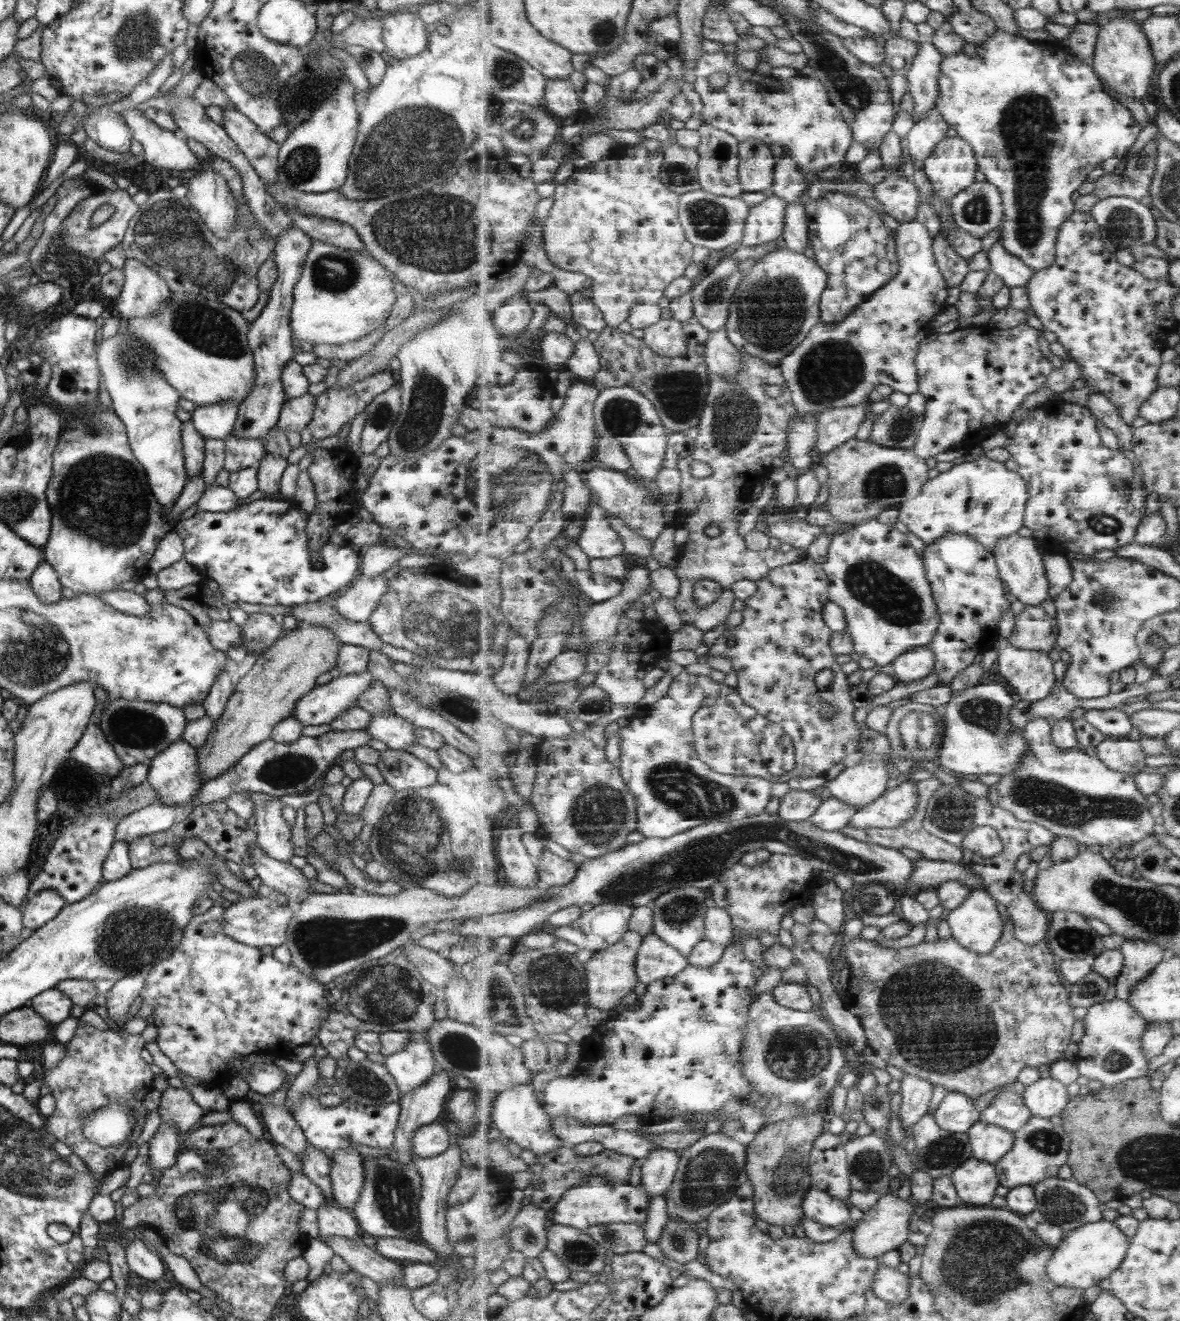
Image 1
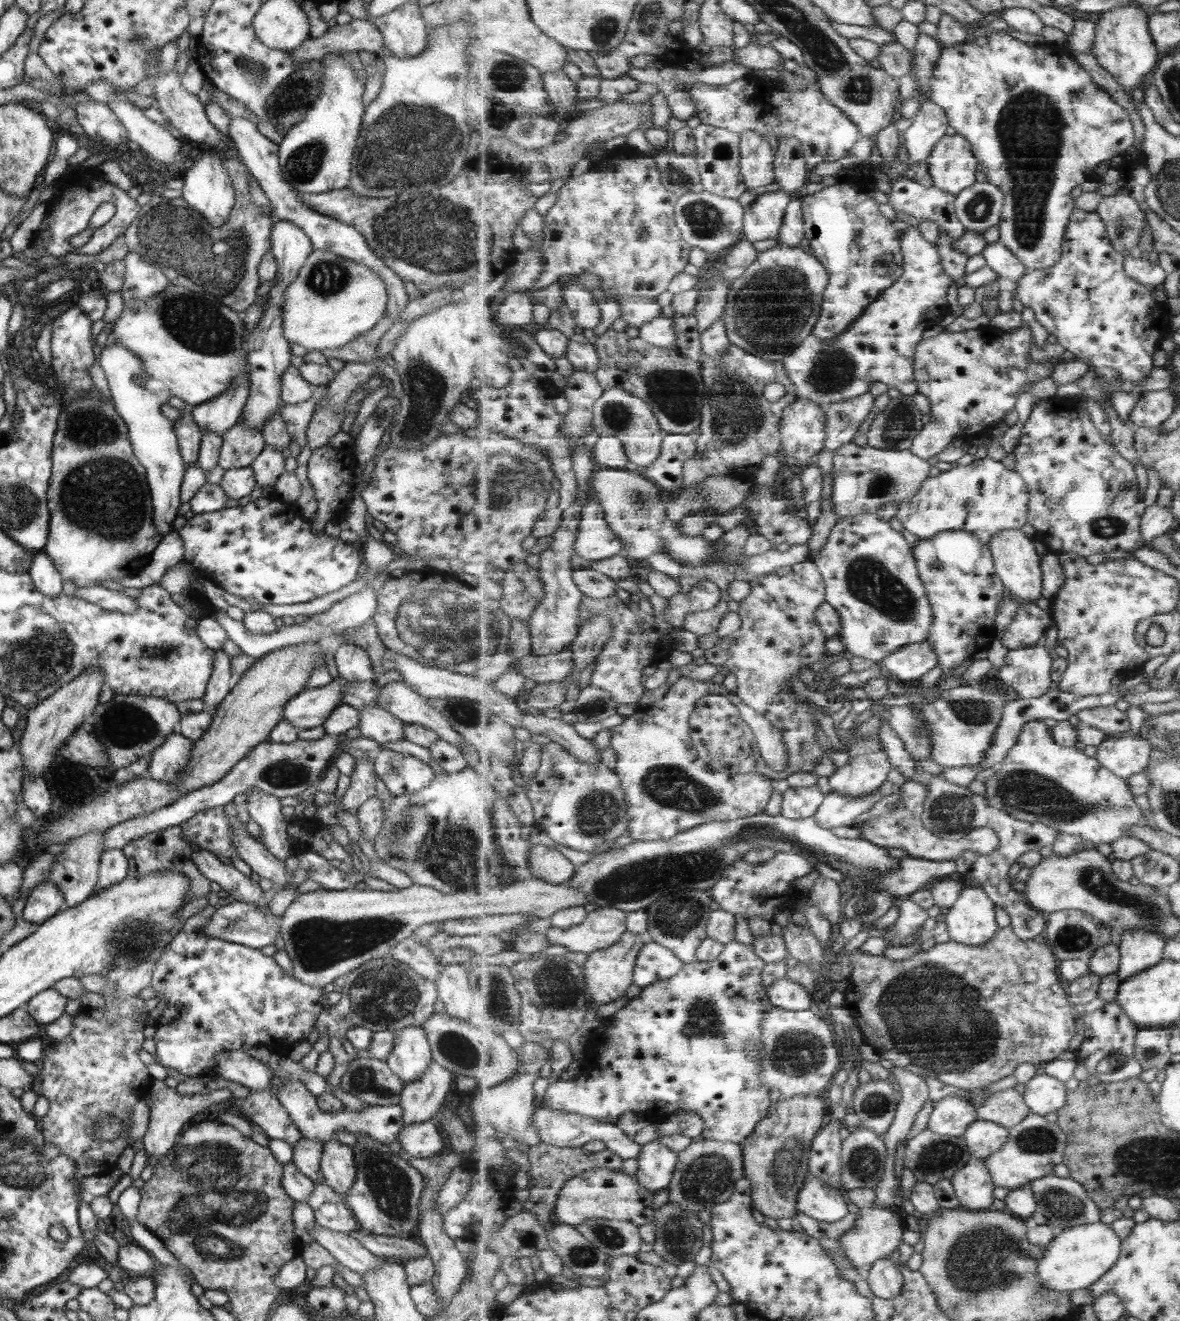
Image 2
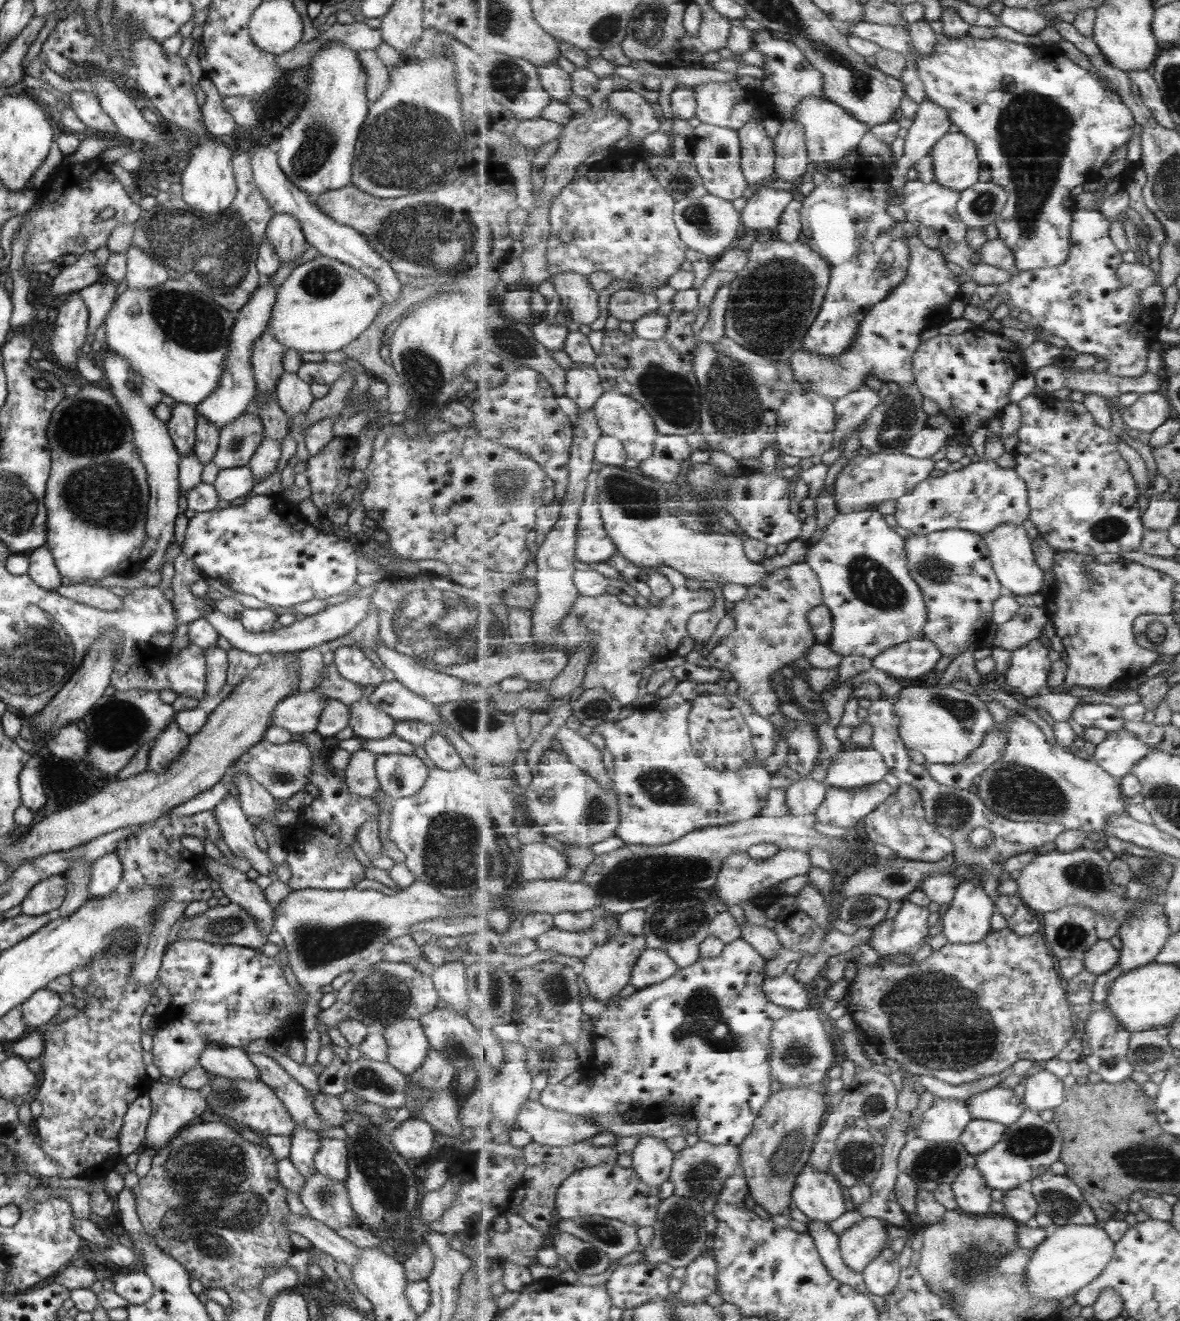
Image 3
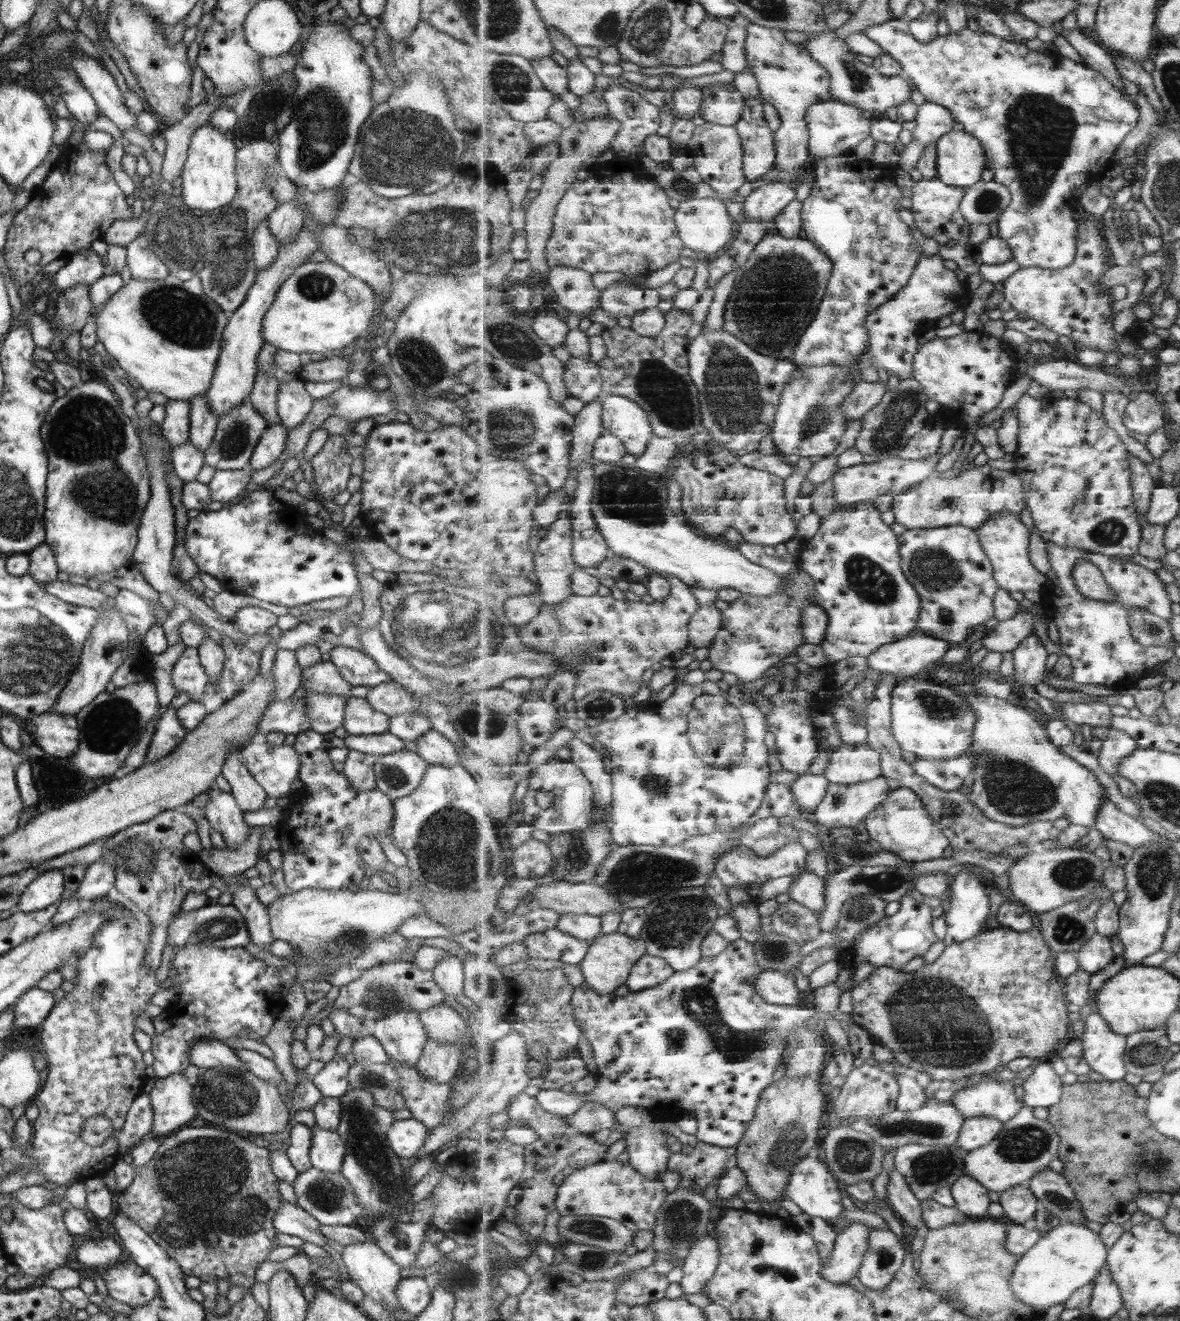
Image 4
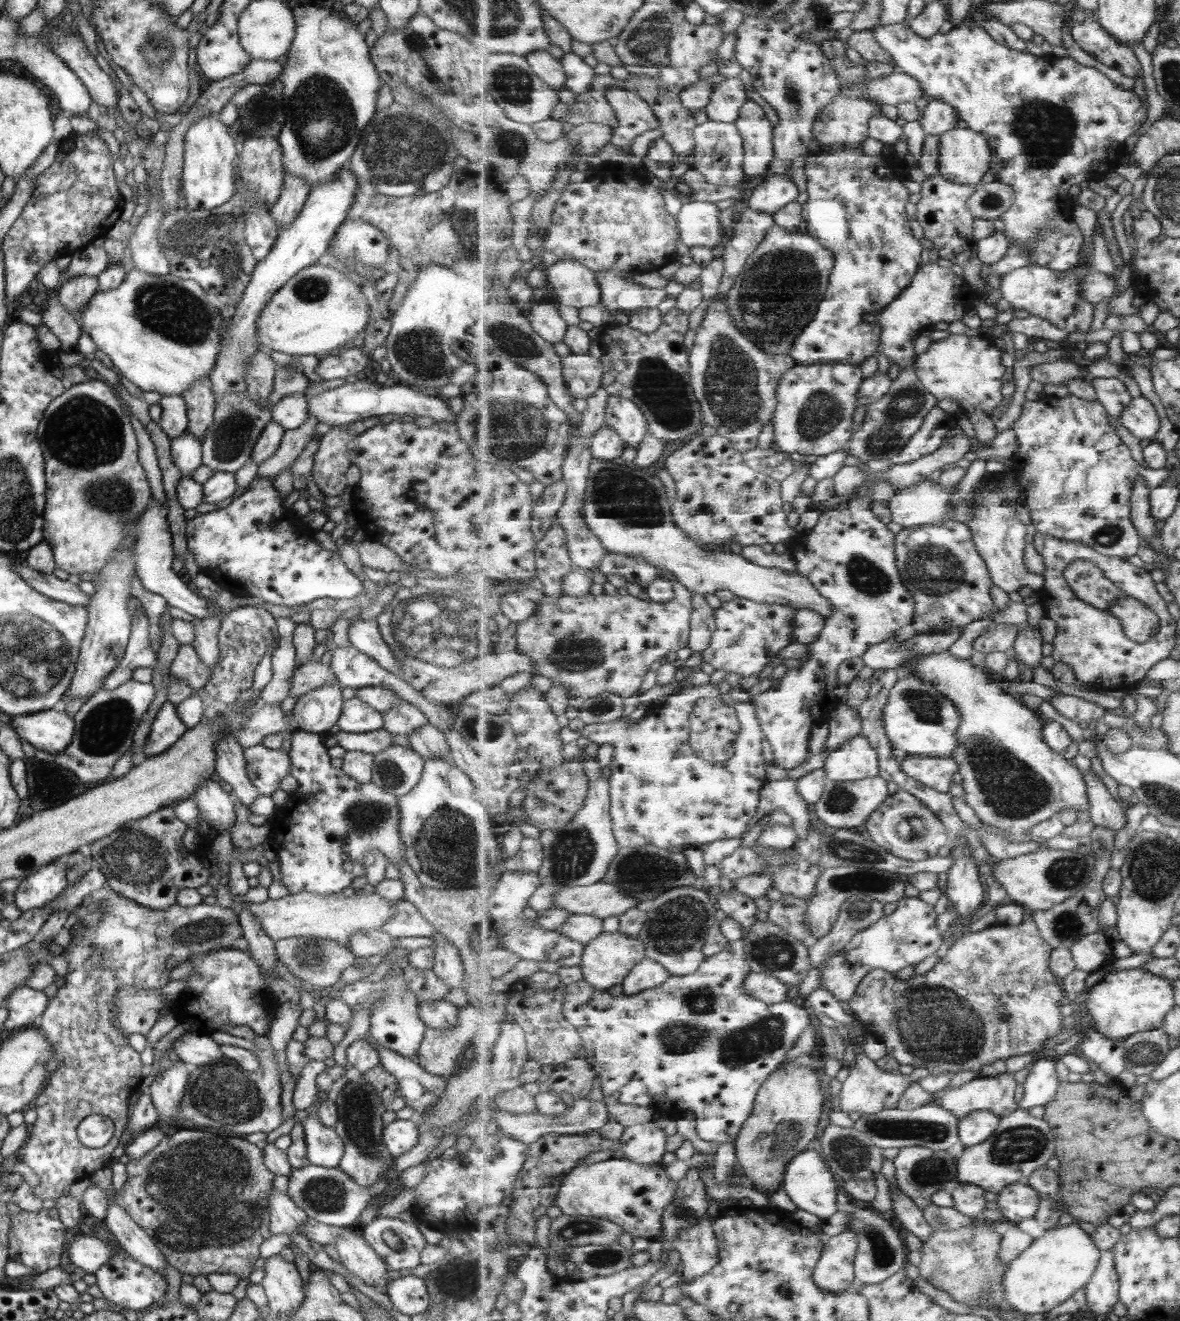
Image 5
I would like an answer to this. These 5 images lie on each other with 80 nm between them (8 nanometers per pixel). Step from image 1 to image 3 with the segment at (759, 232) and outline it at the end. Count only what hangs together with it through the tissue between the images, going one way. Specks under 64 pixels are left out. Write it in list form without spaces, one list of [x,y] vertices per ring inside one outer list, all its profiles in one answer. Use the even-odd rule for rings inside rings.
[[[760,187],[742,212],[742,224],[747,229],[753,229],[756,233],[761,228],[766,228],[775,236],[781,215],[785,212],[789,203],[793,200],[793,194],[784,189]]]

